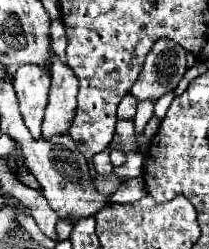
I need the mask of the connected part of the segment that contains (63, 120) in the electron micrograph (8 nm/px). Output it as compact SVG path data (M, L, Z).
M58 55L52 57L52 87L50 101L46 107L46 117L42 123L42 135L52 137L56 133L66 133L74 111L76 111L78 81L72 67L66 65Z

